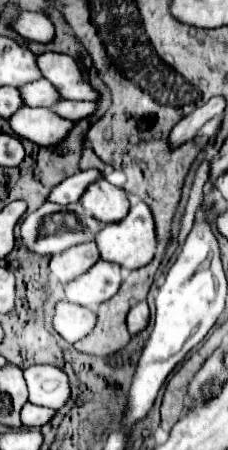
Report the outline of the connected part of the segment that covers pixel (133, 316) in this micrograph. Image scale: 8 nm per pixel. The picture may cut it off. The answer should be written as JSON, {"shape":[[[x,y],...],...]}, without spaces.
{"shape":[[[140,301],[140,303],[132,305],[130,311],[128,311],[128,331],[132,335],[140,333],[146,327],[148,317],[150,317],[150,313],[148,313],[148,303],[146,301]]]}

